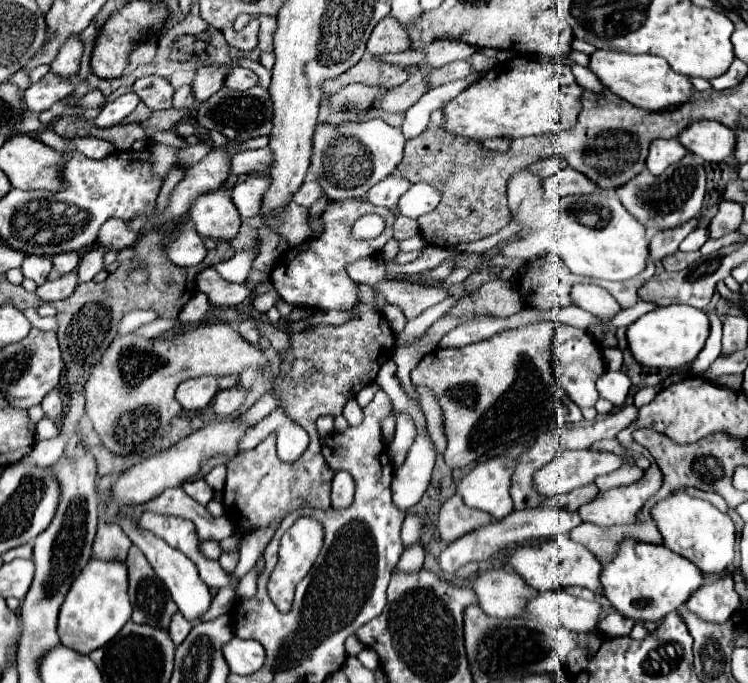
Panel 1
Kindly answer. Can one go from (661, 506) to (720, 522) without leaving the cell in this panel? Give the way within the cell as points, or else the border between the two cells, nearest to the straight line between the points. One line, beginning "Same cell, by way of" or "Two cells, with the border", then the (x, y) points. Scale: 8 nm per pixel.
Same cell, by way of (692, 526)

